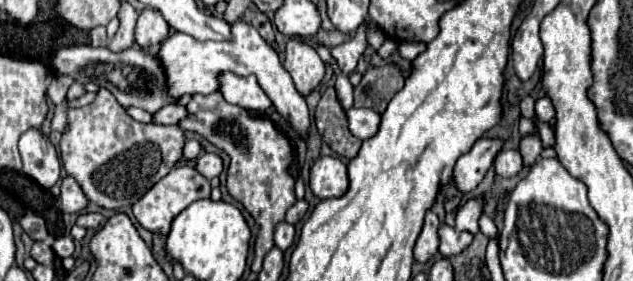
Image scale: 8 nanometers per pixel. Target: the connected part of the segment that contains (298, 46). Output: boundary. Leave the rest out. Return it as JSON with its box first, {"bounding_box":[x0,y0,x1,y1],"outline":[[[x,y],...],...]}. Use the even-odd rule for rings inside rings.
{"bounding_box":[285,38,325,96],"outline":[[[291,38],[287,42],[285,68],[303,96],[309,94],[325,76],[325,62],[319,58],[315,48],[301,38]]]}

